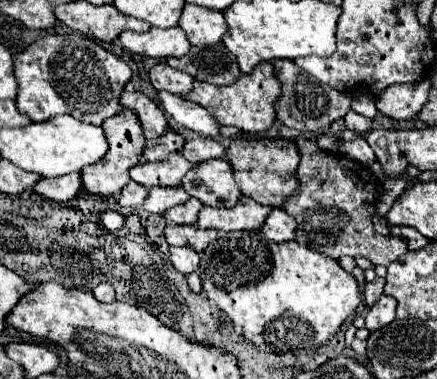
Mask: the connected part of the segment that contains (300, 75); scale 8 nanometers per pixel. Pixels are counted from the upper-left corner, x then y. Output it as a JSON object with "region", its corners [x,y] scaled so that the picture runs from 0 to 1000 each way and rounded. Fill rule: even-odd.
{"region":[[[634,156],[625,161],[625,177],[629,177],[629,203],[643,214],[643,251],[629,266],[629,298],[634,298],[634,314],[657,335],[670,335],[689,351],[725,356],[725,351],[739,351],[762,319],[789,309],[794,293],[803,288],[799,251],[789,251],[785,240],[767,240],[757,230],[744,230],[739,219],[725,219],[725,208],[689,187],[689,177],[680,177],[670,161]]]}

